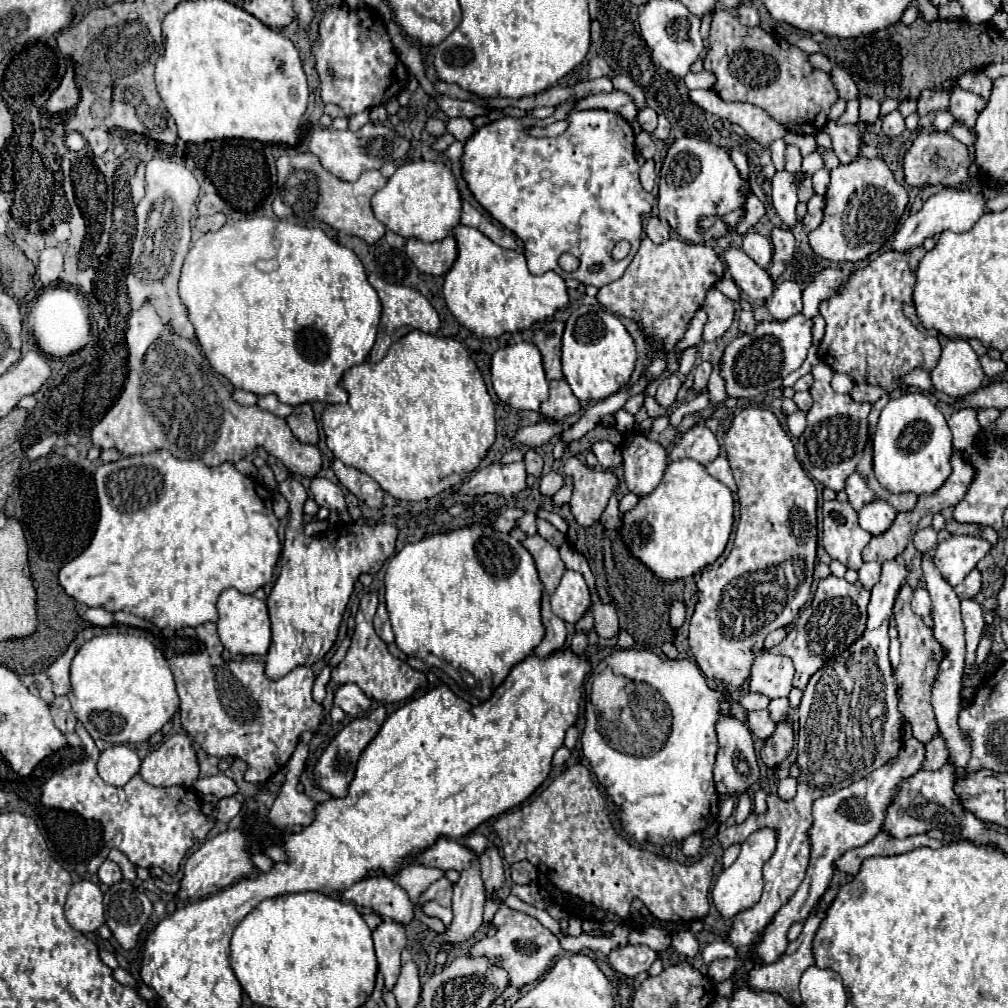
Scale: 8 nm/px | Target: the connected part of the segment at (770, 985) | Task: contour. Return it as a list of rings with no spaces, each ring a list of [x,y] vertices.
[[[830,887],[830,889],[822,895],[822,899],[820,899],[820,903],[818,903],[816,911],[806,919],[802,933],[798,935],[798,939],[796,939],[794,943],[790,943],[790,945],[788,945],[788,949],[784,951],[784,955],[780,957],[780,961],[770,963],[770,965],[766,965],[766,967],[762,965],[762,967],[758,967],[758,969],[754,969],[754,971],[750,973],[750,983],[752,983],[752,987],[754,987],[754,989],[762,989],[762,991],[776,991],[776,993],[780,993],[786,1001],[790,1001],[792,1005],[800,1005],[800,991],[798,991],[798,983],[800,983],[802,973],[804,973],[810,965],[814,965],[812,941],[814,941],[816,929],[820,927],[820,921],[826,917],[828,907],[830,907],[830,905],[832,905],[832,901],[836,899],[838,889],[840,889],[840,887]]]

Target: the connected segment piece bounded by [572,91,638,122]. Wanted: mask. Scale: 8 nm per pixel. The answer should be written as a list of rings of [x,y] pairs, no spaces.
[[[612,91],[612,93],[598,93],[598,95],[588,95],[580,101],[574,103],[572,109],[606,109],[622,115],[628,122],[635,119],[638,109],[634,102],[626,93],[622,91]]]

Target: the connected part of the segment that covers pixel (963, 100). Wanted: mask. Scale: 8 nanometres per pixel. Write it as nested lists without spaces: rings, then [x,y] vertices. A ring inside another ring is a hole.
[[[956,89],[950,95],[948,111],[952,113],[952,117],[956,121],[962,121],[970,131],[974,131],[976,117],[984,109],[984,105],[986,105],[986,101],[980,95],[974,95],[974,93],[964,91],[964,89]]]

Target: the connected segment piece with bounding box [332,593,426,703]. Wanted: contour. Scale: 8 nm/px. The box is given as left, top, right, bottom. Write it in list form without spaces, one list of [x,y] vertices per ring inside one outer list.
[[[366,593],[360,599],[360,607],[356,613],[356,631],[354,631],[350,649],[348,649],[344,661],[332,671],[332,681],[338,685],[356,683],[370,699],[376,699],[382,703],[386,703],[386,701],[398,703],[398,701],[412,697],[412,693],[416,689],[426,687],[426,677],[424,677],[424,673],[412,669],[408,663],[404,663],[388,653],[386,643],[376,635],[376,631],[372,627],[372,617],[376,613],[376,607],[378,607],[378,597],[374,593]]]

